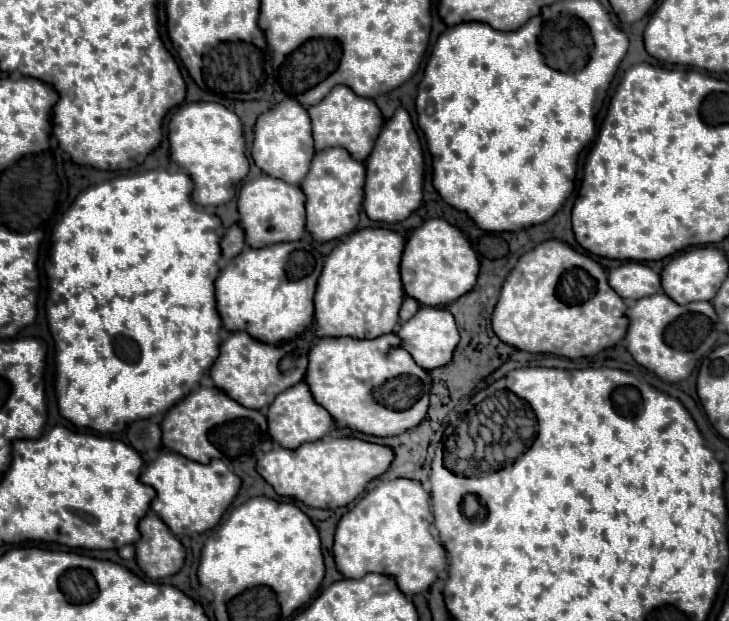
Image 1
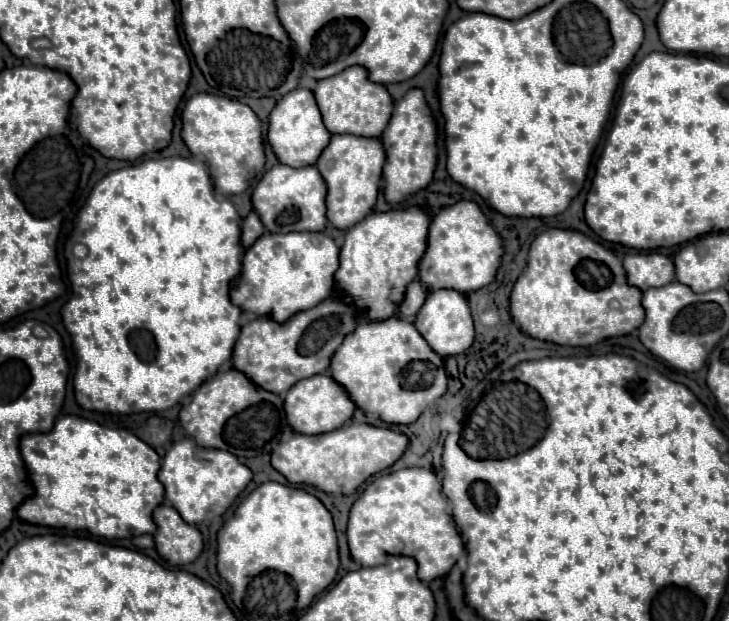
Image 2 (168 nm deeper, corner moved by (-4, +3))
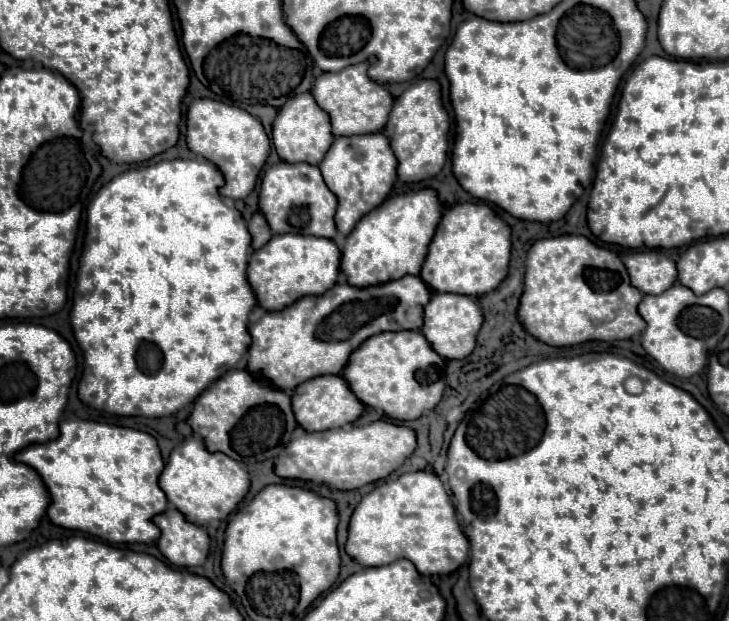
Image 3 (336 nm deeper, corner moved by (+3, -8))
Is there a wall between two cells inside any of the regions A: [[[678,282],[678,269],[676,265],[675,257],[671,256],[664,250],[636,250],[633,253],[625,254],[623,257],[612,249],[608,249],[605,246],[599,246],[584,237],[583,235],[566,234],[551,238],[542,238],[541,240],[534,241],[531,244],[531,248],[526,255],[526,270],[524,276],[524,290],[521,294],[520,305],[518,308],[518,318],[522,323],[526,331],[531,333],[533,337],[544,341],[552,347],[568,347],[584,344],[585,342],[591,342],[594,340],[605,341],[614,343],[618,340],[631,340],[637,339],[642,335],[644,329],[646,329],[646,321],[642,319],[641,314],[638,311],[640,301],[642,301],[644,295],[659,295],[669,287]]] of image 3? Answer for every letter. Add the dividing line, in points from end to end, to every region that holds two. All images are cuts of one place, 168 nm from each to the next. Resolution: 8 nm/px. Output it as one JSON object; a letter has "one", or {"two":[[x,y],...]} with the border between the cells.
{"A":{"two":[[623,257],[621,259],[626,268],[629,281],[644,294]]}}

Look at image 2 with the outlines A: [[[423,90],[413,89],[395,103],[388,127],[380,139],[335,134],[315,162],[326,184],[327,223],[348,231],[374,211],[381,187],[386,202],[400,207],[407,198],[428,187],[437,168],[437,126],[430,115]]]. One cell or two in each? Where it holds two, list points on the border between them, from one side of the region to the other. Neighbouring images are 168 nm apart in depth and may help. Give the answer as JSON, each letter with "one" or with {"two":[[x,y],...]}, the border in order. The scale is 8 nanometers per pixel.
{"A":{"two":[[380,139],[384,150],[384,162],[381,169],[382,186]]}}

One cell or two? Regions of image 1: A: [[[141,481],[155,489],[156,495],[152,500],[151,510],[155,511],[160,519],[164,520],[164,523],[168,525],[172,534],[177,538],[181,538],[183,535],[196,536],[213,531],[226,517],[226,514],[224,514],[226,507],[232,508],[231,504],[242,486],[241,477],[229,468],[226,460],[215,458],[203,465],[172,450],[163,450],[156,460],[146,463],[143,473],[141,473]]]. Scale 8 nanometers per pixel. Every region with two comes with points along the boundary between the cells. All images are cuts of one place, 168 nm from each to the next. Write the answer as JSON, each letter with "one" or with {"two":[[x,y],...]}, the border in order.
{"A":"one"}

